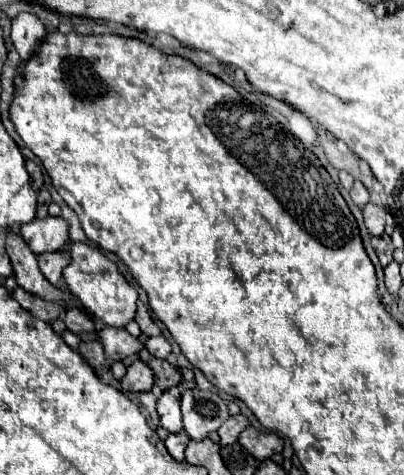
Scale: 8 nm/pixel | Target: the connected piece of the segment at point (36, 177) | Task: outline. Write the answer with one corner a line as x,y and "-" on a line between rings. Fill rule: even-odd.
27,162
27,172
29,172
29,184
35,192
39,192
39,188
43,186
43,174
41,168
35,162

